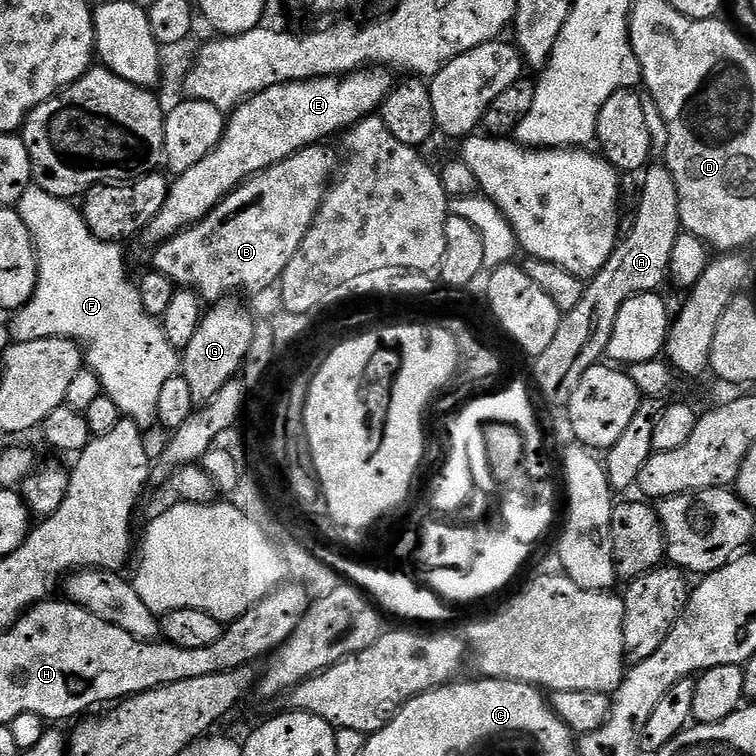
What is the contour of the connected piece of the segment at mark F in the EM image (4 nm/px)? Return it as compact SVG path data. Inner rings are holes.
M35 186L22 194L18 211L36 248L38 278L32 300L11 313L8 335L15 342L34 342L34 338L51 336L75 340L86 349L87 367L100 380L103 395L118 406L121 417L134 421L142 430L148 430L151 424L157 423L158 393L172 376L181 371L181 353L170 346L163 323L142 306L139 287L128 277L123 247L94 238L90 226L86 226L83 211L74 205Z

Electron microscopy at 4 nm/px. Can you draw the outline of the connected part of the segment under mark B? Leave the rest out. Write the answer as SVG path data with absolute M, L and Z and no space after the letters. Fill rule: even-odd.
M324 146L304 148L294 153L290 158L270 166L259 176L252 176L239 184L217 208L206 214L206 218L155 245L153 252L156 253L152 256L151 267L166 274L166 278L173 280L181 289L194 290L204 302L222 300L240 291L266 291L271 284L273 287L279 281L286 266L290 266L290 258L294 258L298 246L302 246L302 238L306 238L306 230L310 230L324 195L328 193L330 181L337 171L335 168L336 156L327 152Z

